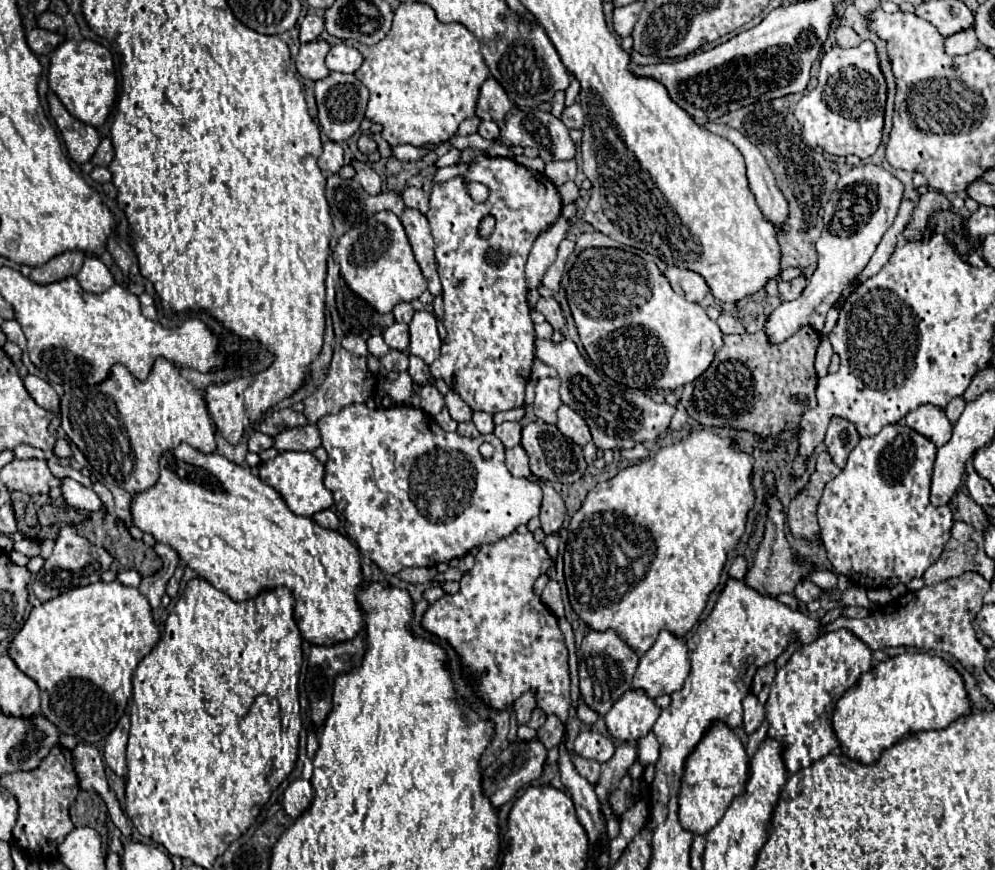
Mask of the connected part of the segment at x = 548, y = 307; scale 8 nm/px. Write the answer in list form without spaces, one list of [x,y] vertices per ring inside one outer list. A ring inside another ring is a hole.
[[[539,298],[537,304],[535,304],[535,310],[545,316],[545,320],[553,326],[553,330],[563,330],[565,318],[561,314],[561,308],[559,308],[557,300],[553,300],[553,298]]]

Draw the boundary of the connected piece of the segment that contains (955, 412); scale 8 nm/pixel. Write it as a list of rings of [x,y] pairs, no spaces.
[[[959,396],[959,398],[953,398],[949,404],[947,404],[947,408],[945,408],[945,414],[947,414],[947,418],[949,418],[949,422],[951,424],[955,424],[957,422],[957,418],[961,416],[961,412],[963,412],[963,408],[965,408],[965,400]]]

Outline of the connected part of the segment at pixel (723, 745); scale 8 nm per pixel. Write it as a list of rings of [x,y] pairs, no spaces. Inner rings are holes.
[[[713,722],[685,760],[679,790],[679,822],[693,834],[707,834],[725,814],[735,796],[743,794],[749,758],[739,736],[723,722]]]

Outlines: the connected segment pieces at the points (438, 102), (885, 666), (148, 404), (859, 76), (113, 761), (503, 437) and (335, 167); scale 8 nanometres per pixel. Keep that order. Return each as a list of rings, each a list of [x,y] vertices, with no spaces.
[[[421,2],[401,4],[401,6],[395,10],[395,18],[393,18],[393,28],[391,28],[391,32],[389,32],[381,42],[377,42],[375,46],[365,46],[365,44],[361,44],[361,42],[357,42],[357,40],[347,40],[345,44],[357,48],[357,50],[363,54],[363,64],[361,64],[361,68],[355,72],[355,76],[369,88],[369,104],[367,104],[367,110],[365,110],[365,118],[369,118],[371,122],[379,122],[379,124],[383,126],[381,136],[383,136],[391,146],[395,146],[395,144],[413,144],[413,146],[421,148],[421,146],[425,146],[425,144],[441,144],[441,142],[445,142],[445,140],[449,140],[449,138],[455,136],[457,126],[459,126],[465,118],[475,116],[475,106],[477,106],[479,88],[481,88],[481,84],[489,78],[489,68],[487,68],[487,64],[483,62],[483,56],[481,56],[481,50],[479,50],[479,42],[477,42],[477,38],[475,38],[463,24],[455,24],[455,22],[453,22],[453,24],[443,24],[443,22],[439,22],[437,16],[435,16],[435,10],[431,10],[431,6],[421,4]]]
[[[905,652],[881,662],[879,666],[863,674],[859,684],[849,688],[839,698],[833,714],[833,730],[841,742],[841,750],[845,752],[845,756],[863,764],[875,764],[883,750],[903,740],[907,734],[921,730],[943,730],[959,716],[965,716],[969,712],[973,712],[973,704],[965,690],[963,676],[953,666],[949,666],[939,656],[929,656],[925,652],[915,652],[915,654]]]
[[[157,358],[147,380],[137,380],[123,364],[111,366],[111,374],[95,384],[71,388],[61,396],[61,428],[69,436],[73,444],[85,454],[93,470],[97,470],[107,484],[115,484],[129,494],[137,494],[149,490],[159,478],[159,456],[163,450],[171,450],[181,442],[201,450],[215,452],[215,430],[211,416],[207,412],[207,404],[203,400],[203,390],[195,388],[189,380],[185,380],[179,370],[165,358]]]
[[[865,40],[847,50],[833,46],[821,58],[817,88],[797,102],[795,118],[799,120],[803,140],[811,148],[821,146],[829,154],[857,154],[859,158],[867,158],[875,154],[881,144],[885,100],[887,82],[879,66],[875,44]]]
[[[123,714],[123,718],[117,722],[115,730],[107,736],[105,750],[103,750],[103,756],[105,756],[107,766],[117,776],[125,776],[127,774],[127,764],[125,764],[127,736],[129,736],[129,714]]]
[[[503,422],[495,426],[493,434],[503,442],[505,448],[513,448],[521,442],[521,424],[519,422]]]
[[[325,142],[323,154],[319,156],[319,168],[323,172],[339,172],[343,166],[343,148],[337,142]]]

